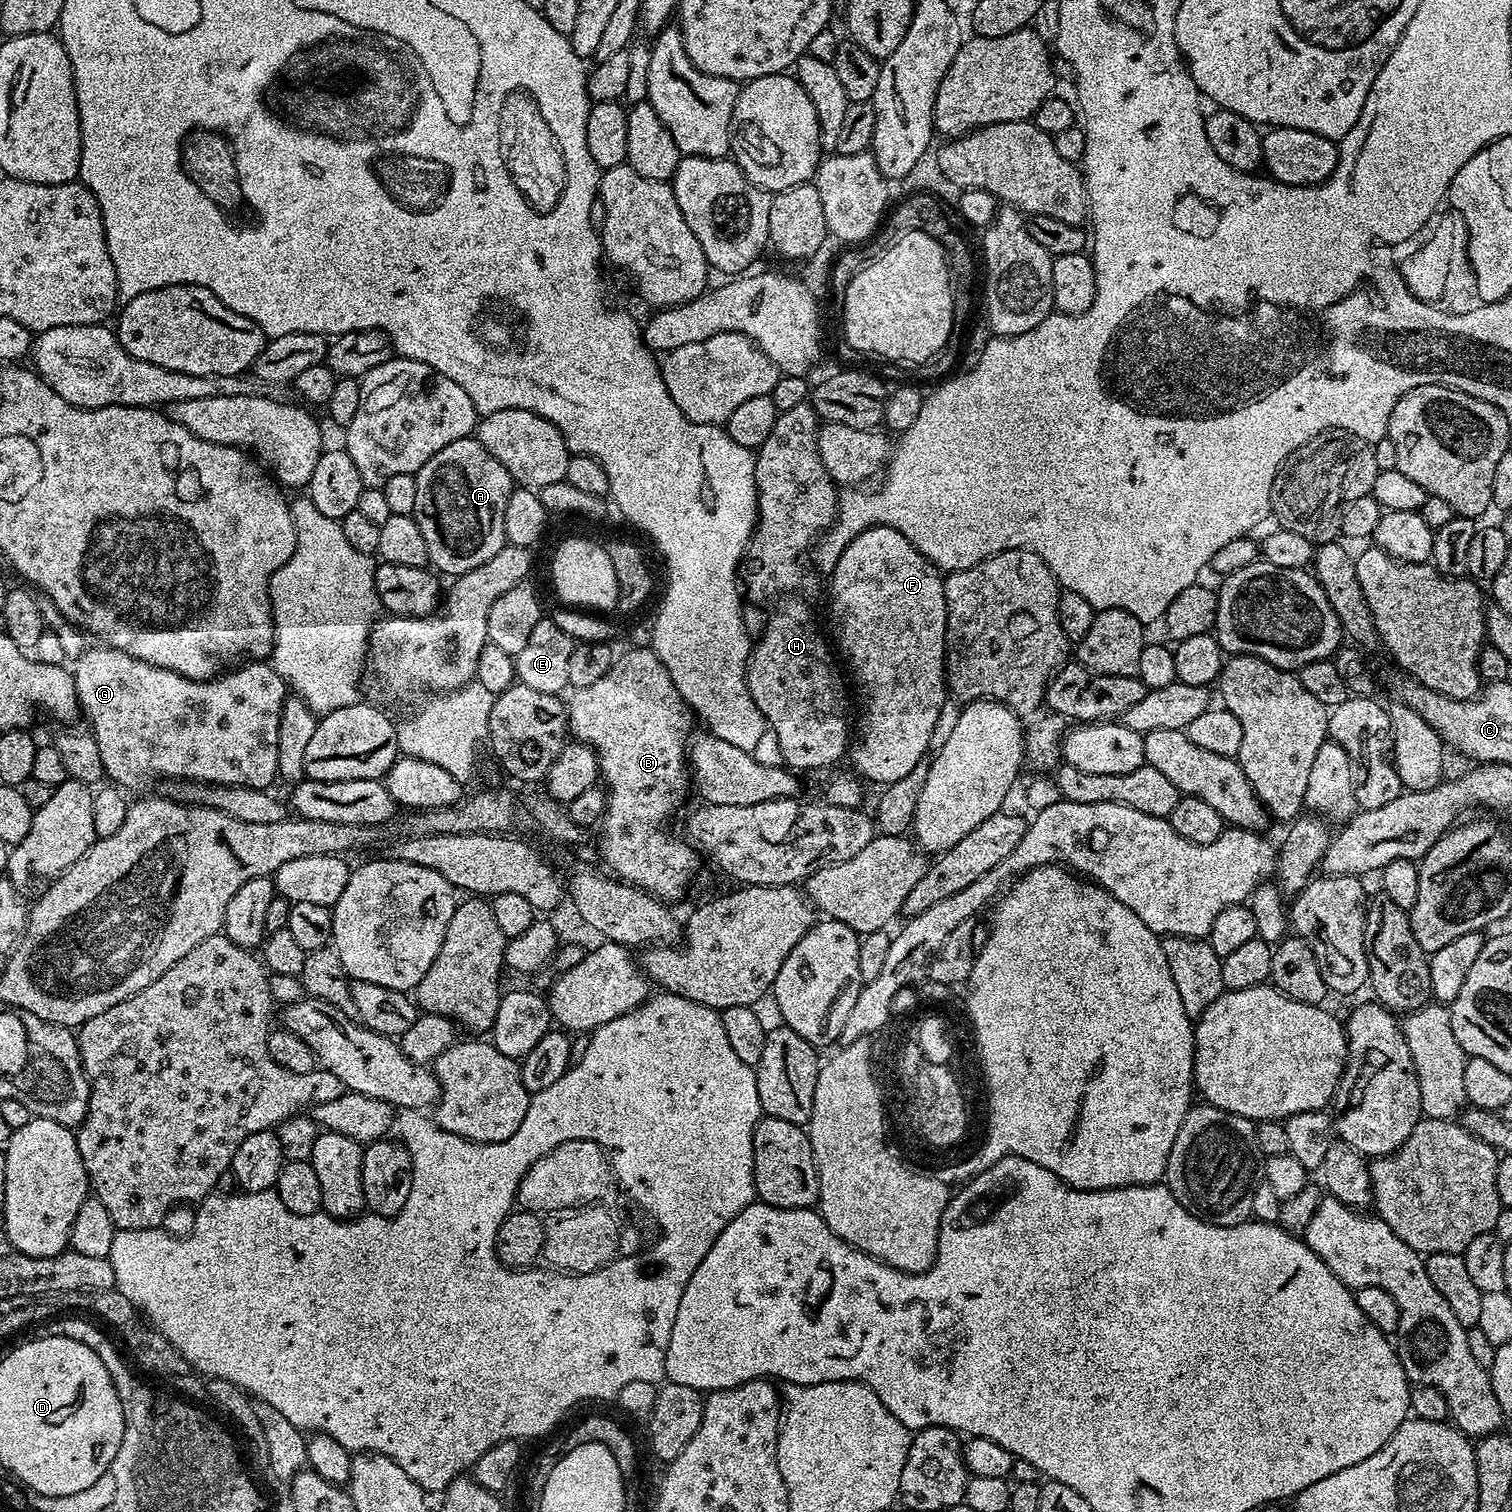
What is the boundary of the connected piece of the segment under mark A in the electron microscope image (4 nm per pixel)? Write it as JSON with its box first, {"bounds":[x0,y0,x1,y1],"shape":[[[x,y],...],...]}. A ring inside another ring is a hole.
{"bounds":[414,438,514,578],"shape":[[[469,438],[450,442],[446,450],[438,450],[438,454],[434,454],[434,458],[430,458],[430,462],[426,462],[426,466],[422,466],[420,471],[415,473],[415,478],[418,502],[414,519],[422,530],[422,538],[426,538],[428,559],[437,573],[445,572],[448,578],[461,576],[482,566],[482,562],[490,562],[490,558],[494,558],[494,554],[504,548],[504,515],[514,482],[506,466],[502,466],[498,458],[491,456],[479,440]]]}

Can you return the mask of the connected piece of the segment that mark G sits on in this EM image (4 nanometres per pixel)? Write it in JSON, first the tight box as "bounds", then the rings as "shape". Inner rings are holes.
{"bounds":[74,642,286,790],"shape":[[[103,642],[97,643],[97,645],[97,648],[88,646],[74,663],[76,697],[80,700],[80,711],[83,719],[88,719],[89,726],[87,725],[87,727],[90,729],[92,739],[96,741],[98,754],[102,754],[104,775],[113,785],[124,790],[144,788],[147,786],[148,780],[154,779],[155,776],[164,776],[165,781],[197,780],[199,784],[227,784],[230,788],[258,788],[264,790],[269,787],[268,783],[272,779],[277,779],[278,722],[284,709],[286,685],[284,679],[272,669],[271,663],[244,662],[211,680],[191,680],[169,668],[142,662],[122,650],[108,647]]]}

